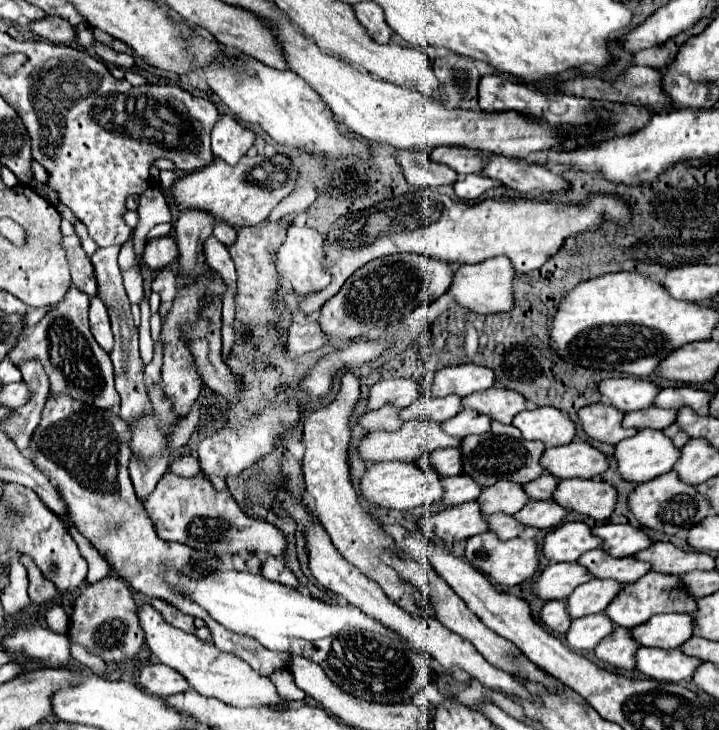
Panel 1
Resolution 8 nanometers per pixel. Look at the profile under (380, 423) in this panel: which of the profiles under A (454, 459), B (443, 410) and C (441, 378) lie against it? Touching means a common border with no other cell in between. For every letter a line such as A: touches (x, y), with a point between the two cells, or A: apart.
A: apart
B: touches (398, 415)
C: apart

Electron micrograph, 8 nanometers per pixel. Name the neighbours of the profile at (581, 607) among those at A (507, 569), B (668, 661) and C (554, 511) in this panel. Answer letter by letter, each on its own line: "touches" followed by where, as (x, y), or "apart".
A: apart
B: apart
C: apart

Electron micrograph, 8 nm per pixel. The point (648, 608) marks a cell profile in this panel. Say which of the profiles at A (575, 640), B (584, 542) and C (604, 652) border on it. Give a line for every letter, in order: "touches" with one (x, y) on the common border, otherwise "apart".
A: touches (609, 618)
B: apart
C: touches (623, 626)

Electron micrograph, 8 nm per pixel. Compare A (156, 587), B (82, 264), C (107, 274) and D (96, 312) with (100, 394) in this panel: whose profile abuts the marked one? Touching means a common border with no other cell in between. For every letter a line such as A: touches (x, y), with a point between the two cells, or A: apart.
A: touches (80, 401)
B: touches (82, 291)
C: touches (114, 379)
D: touches (91, 330)

